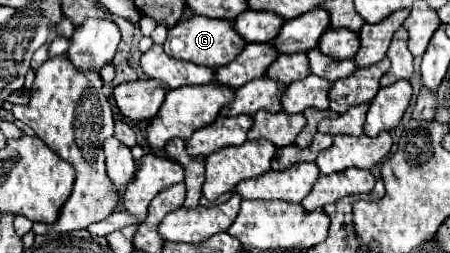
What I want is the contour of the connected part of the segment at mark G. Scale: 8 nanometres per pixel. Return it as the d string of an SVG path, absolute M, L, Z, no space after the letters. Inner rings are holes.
M190 17L180 23L176 23L172 29L168 29L168 39L164 43L164 51L174 59L186 59L198 65L208 65L212 69L222 67L226 63L232 63L242 47L246 47L246 41L236 33L232 21L224 19L208 19L208 17Z

